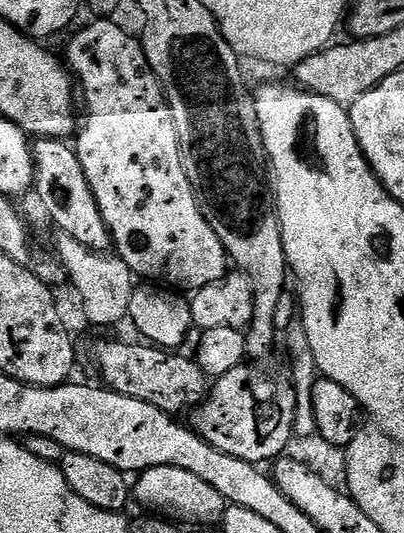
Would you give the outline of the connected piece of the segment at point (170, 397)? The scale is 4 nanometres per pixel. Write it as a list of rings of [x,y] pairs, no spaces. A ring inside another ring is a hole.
[[[130,342],[100,343],[98,366],[102,369],[101,381],[117,394],[144,400],[166,414],[178,416],[181,410],[189,411],[197,407],[208,393],[208,376],[198,367],[197,361],[193,357],[185,358],[182,352],[167,352],[153,344],[141,345],[133,346]]]

